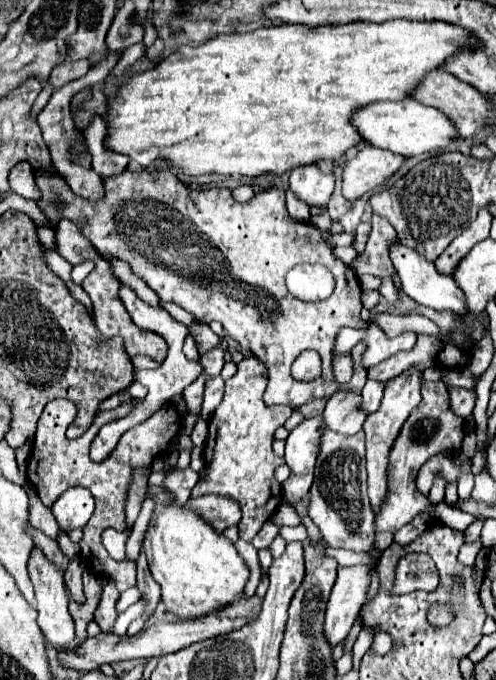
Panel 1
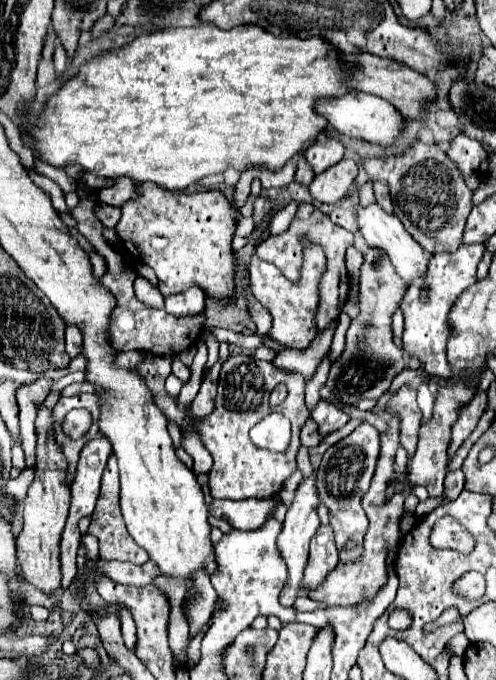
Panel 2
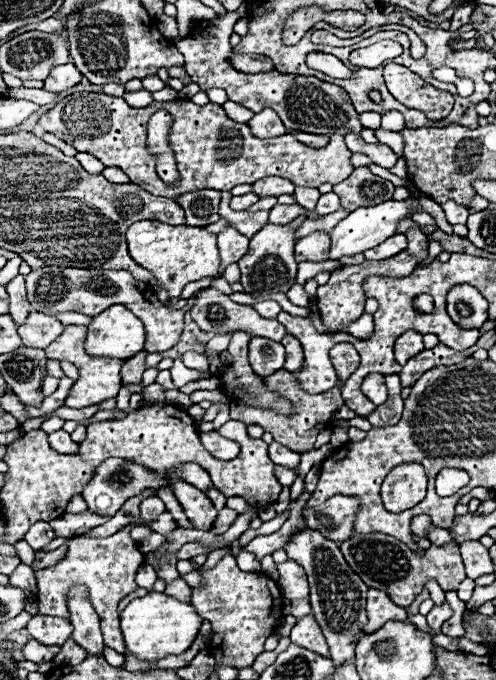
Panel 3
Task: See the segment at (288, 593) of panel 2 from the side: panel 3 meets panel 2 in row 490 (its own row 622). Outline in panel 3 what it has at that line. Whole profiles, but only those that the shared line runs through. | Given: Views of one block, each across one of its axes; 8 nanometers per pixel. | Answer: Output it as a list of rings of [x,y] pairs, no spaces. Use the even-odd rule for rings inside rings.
[[[304,616],[296,622],[296,626],[292,628],[290,632],[290,638],[294,644],[302,646],[302,648],[308,648],[320,656],[330,656],[328,652],[328,644],[326,644],[326,638],[322,636],[322,630],[318,626],[318,622],[314,620],[314,616]]]

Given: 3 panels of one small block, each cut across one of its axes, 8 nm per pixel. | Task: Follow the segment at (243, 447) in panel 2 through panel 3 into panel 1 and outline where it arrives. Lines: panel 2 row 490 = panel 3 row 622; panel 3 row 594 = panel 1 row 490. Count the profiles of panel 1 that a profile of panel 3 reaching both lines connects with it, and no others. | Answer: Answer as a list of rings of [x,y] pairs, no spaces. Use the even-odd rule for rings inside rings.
[[[248,356],[238,364],[238,372],[226,380],[224,398],[214,410],[208,422],[208,440],[204,446],[206,476],[192,490],[192,496],[220,494],[234,498],[242,508],[240,520],[240,538],[250,542],[262,524],[278,510],[282,504],[282,486],[274,478],[274,470],[284,464],[284,458],[278,458],[272,452],[272,440],[276,428],[284,426],[290,418],[292,408],[288,406],[266,406],[262,394],[266,390],[266,366],[256,358]],[[210,456],[210,468],[208,468]]]

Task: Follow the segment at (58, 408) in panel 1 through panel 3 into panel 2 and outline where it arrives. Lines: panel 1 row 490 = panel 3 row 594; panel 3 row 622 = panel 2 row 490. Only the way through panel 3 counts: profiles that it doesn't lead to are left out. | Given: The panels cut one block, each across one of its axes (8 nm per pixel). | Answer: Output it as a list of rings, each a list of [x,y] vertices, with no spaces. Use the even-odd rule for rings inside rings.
[[[110,456],[110,462],[108,462],[106,472],[102,476],[102,490],[100,490],[100,498],[98,498],[98,504],[96,504],[94,514],[92,514],[92,522],[90,522],[88,534],[94,534],[100,540],[100,558],[102,560],[128,560],[128,562],[134,562],[134,564],[142,564],[150,556],[130,538],[130,534],[126,530],[126,524],[122,522],[119,496],[120,480],[118,464],[116,464],[116,458]]]

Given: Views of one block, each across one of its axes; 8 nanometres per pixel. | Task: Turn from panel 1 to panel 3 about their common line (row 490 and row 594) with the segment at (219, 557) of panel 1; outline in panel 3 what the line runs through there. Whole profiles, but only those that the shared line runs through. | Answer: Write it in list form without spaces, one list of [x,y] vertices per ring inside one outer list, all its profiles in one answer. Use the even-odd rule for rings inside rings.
[[[150,592],[142,598],[134,598],[120,614],[124,642],[130,654],[136,654],[140,660],[160,660],[168,654],[186,652],[202,624],[202,616],[194,610],[192,604],[180,602],[174,596],[164,592]]]

